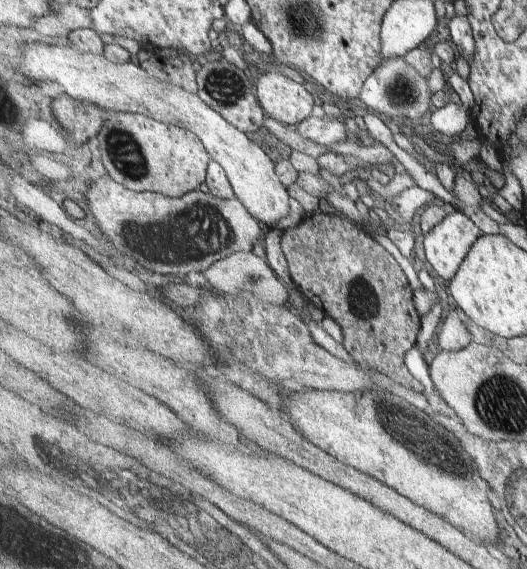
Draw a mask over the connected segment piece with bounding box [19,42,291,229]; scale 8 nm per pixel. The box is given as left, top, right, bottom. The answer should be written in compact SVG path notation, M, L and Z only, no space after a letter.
M27 42L23 46L23 60L19 70L33 82L55 82L71 98L93 102L111 113L141 113L192 130L204 142L211 159L223 165L236 196L265 228L276 226L279 220L291 214L291 196L287 186L276 172L276 162L267 156L265 150L213 110L198 94L155 78L140 63L117 64L104 54L86 53L73 45L51 46Z

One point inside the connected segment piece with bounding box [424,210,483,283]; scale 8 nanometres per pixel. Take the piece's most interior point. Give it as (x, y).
(446, 247)

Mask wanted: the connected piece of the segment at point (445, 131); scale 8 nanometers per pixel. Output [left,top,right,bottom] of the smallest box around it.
[430,102,472,137]

